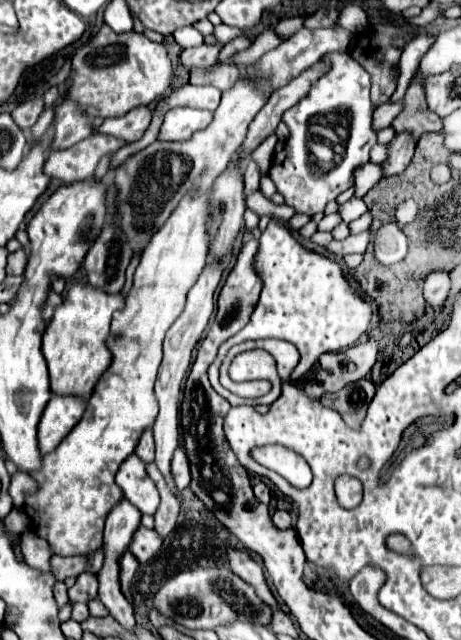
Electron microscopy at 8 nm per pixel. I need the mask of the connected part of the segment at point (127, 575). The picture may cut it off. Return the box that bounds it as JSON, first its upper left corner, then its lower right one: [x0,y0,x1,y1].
[121,552,139,600]

